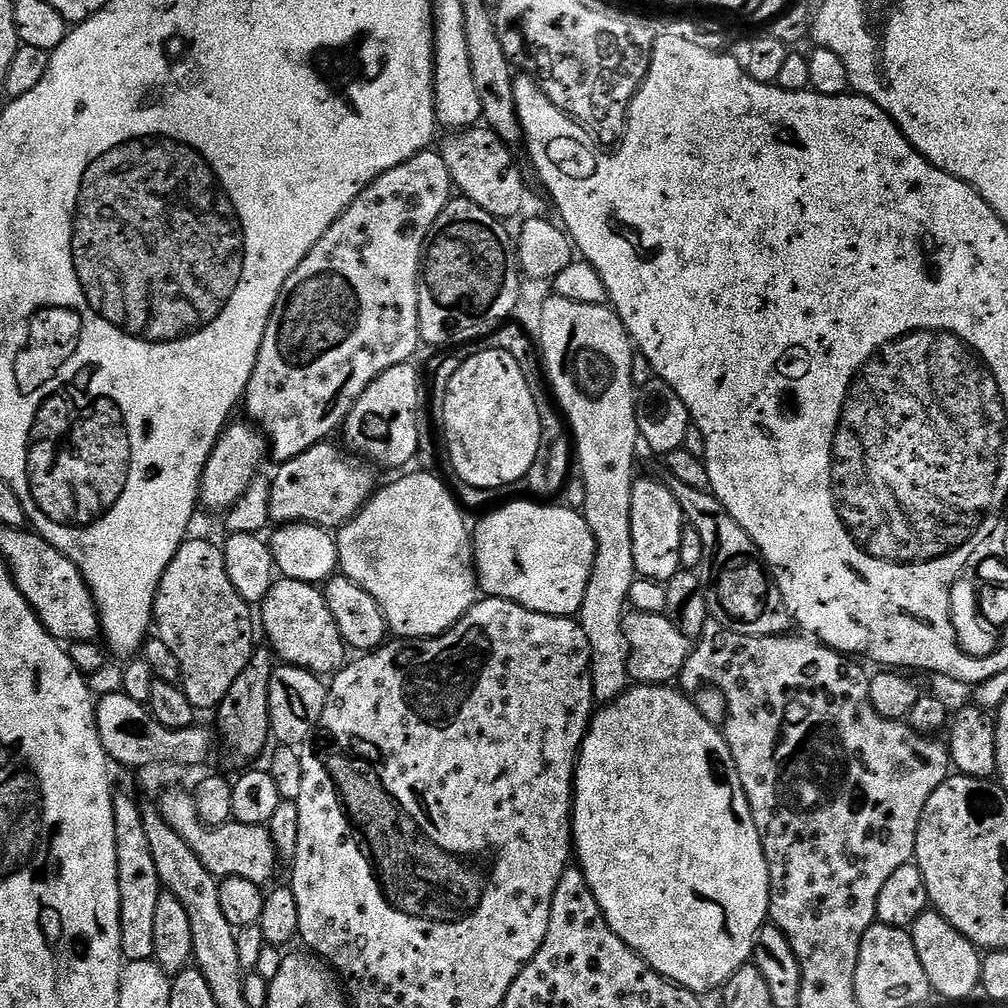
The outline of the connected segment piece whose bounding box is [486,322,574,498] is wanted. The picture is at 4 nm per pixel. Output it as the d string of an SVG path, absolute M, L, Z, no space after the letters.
M515 322L501 323L500 327L487 337L486 344L489 348L497 348L510 354L510 358L514 358L518 366L522 366L522 374L526 374L526 382L530 386L530 394L534 394L534 402L541 412L542 438L538 446L538 458L534 458L534 466L530 466L530 470L524 475L522 488L525 488L528 491L525 493L532 498L556 498L568 480L568 467L571 464L573 467L574 444L570 439L570 432L565 421L555 411L548 412L554 408L554 397L546 379L541 353L534 340Z

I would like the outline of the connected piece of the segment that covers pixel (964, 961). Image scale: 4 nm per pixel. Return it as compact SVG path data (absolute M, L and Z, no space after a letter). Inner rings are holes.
M935 910L924 912L911 926L914 950L918 950L918 962L922 962L922 970L926 970L928 987L933 993L945 996L948 1000L964 1000L972 991L980 988L980 961L982 959L981 949L971 944L946 918L942 918Z

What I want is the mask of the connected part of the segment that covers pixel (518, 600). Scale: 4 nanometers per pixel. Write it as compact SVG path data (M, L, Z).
M523 498L524 500L512 500L509 504L504 504L501 508L493 510L489 516L481 518L477 524L474 524L474 531L471 533L472 558L476 569L476 578L478 588L485 597L495 598L497 600L509 600L526 610L534 610L538 614L547 616L566 616L575 617L582 606L582 598L586 598L586 586L590 582L590 574L594 570L594 558L596 557L596 543L594 534L586 522L583 511L572 508L559 508L556 502L537 502L532 498Z

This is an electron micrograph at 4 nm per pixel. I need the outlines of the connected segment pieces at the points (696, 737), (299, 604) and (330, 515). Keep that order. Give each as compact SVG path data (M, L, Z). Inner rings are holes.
M636 684L629 686L615 700L607 701L604 708L595 713L576 760L576 783L572 790L572 842L574 860L586 878L606 922L614 934L626 942L647 962L658 975L697 994L723 989L728 979L742 965L749 963L758 938L758 930L769 919L770 878L764 847L758 834L758 826L752 817L750 802L742 790L734 758L728 749L724 733L716 728L691 704L683 691L663 684Z
M277 579L266 598L258 605L258 620L264 623L264 632L268 635L267 643L283 663L292 664L296 668L304 668L307 672L317 674L335 674L346 663L346 645L338 634L338 622L334 622L334 614L330 614L330 606L326 606L323 591L317 585L298 582L297 580Z
M332 442L315 444L310 446L310 450L298 454L292 460L283 461L277 467L280 469L277 470L276 476L271 477L272 489L270 490L270 521L273 525L316 524L319 528L336 530L347 524L359 512L360 507L376 491L378 481L375 474L371 472L373 469L367 463L350 458L349 453L343 447L340 448L335 448Z

